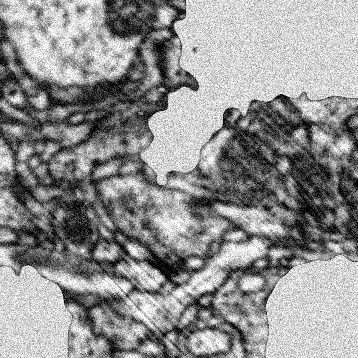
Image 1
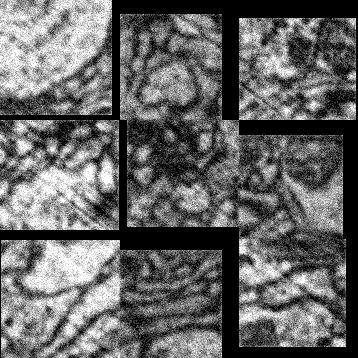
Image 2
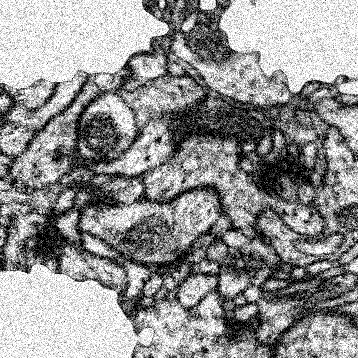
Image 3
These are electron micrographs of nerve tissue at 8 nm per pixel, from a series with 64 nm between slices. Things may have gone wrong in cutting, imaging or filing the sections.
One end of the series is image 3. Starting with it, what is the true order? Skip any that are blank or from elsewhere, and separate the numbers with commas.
3, 2, 1

